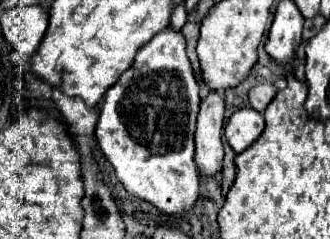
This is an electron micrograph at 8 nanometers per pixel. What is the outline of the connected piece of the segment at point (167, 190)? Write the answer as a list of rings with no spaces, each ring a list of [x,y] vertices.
[[[166,27],[152,41],[148,41],[136,53],[136,59],[128,71],[118,79],[114,87],[104,95],[100,107],[100,117],[96,125],[98,147],[104,157],[114,167],[118,181],[124,189],[154,205],[164,215],[184,215],[188,213],[198,199],[198,167],[194,163],[194,129],[200,107],[200,85],[194,77],[190,59],[186,55],[186,39],[180,31]]]

